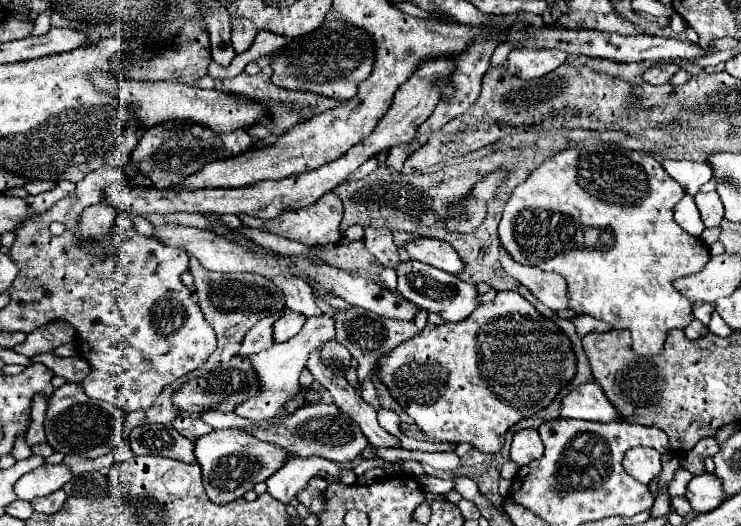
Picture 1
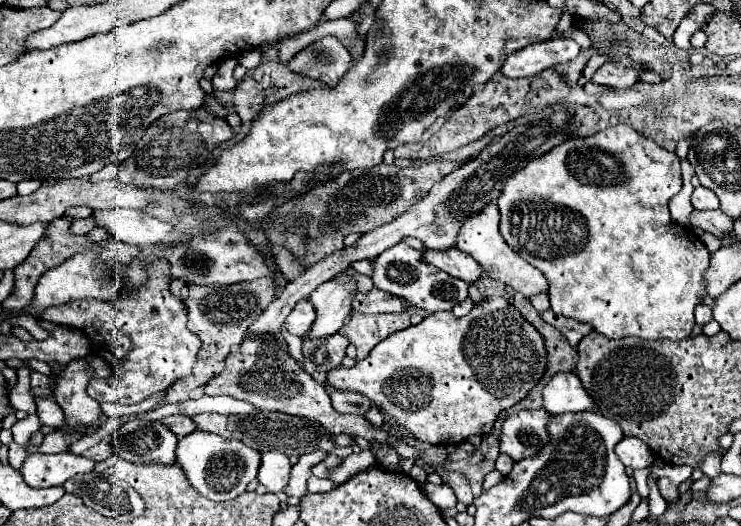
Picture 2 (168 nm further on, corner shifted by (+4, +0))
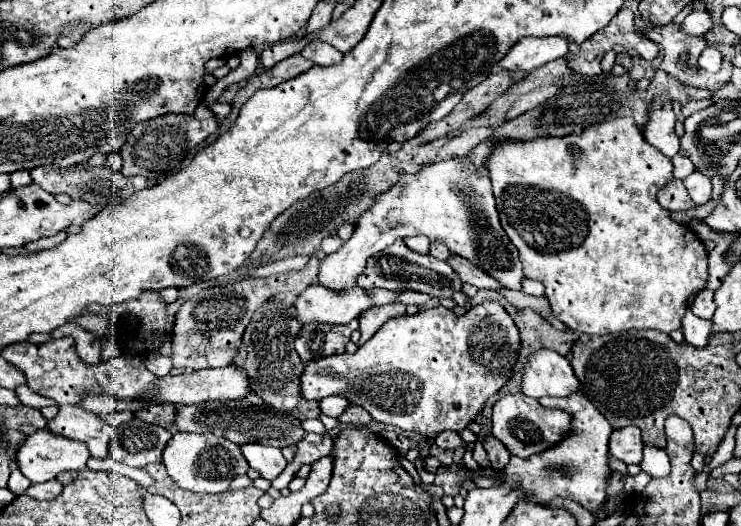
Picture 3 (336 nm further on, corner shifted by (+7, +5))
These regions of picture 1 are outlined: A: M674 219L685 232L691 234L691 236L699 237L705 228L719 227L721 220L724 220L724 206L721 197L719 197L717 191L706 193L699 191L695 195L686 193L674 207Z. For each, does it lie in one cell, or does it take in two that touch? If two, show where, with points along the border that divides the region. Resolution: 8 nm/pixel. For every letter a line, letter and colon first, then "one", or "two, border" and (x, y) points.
A: two, border (694, 195), (694, 203), (705, 227)

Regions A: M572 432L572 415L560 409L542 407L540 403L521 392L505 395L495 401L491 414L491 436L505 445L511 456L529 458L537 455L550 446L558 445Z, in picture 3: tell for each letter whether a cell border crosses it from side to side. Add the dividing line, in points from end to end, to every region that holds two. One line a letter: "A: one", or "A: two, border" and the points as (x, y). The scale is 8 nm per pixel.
A: one

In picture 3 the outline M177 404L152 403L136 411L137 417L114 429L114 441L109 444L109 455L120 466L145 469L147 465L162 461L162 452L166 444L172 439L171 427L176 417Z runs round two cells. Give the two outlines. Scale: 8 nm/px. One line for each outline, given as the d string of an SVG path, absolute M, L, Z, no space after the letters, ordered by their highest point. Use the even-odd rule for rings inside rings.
M152 403L136 411L135 414L141 421L171 430L177 406L177 404Z
M139 417L124 422L122 425L115 427L114 441L109 444L109 455L115 459L120 466L128 465L128 467L145 469L147 465L159 463L162 461L162 452L166 444L172 439L173 432L166 428L141 421Z

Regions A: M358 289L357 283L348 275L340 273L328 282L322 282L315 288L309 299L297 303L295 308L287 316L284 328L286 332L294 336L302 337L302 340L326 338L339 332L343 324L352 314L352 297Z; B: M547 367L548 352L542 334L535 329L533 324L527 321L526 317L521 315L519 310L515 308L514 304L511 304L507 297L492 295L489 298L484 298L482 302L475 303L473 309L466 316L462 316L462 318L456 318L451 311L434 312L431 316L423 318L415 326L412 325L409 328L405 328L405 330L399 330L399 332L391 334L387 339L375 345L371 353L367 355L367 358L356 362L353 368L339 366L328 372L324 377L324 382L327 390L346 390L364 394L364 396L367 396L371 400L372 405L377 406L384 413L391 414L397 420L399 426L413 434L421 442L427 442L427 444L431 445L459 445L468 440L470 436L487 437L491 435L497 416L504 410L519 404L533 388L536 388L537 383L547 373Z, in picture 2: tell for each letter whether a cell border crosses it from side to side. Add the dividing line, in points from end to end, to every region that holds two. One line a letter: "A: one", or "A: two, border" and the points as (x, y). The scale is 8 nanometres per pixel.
A: two, border (309, 299), (315, 317), (302, 337)
B: one

